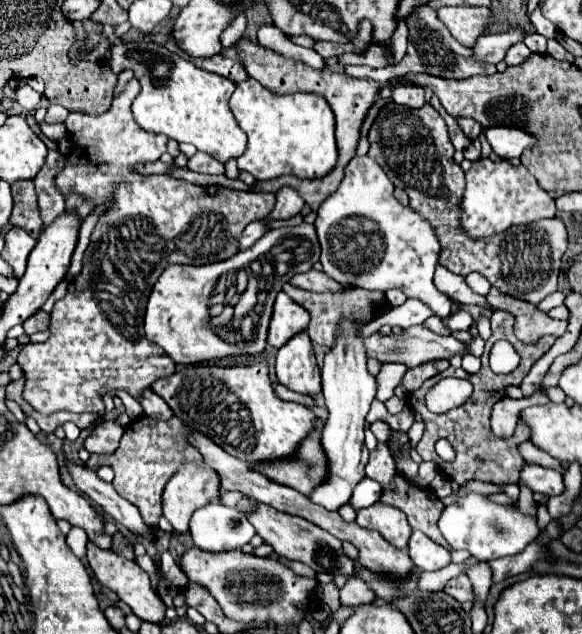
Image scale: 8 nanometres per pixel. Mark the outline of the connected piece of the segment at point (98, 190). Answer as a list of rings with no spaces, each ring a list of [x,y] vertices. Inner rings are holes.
[[[130,79],[120,95],[114,97],[110,109],[102,115],[70,113],[64,121],[68,137],[76,143],[76,149],[66,157],[66,167],[56,177],[58,189],[68,195],[76,191],[90,197],[96,205],[114,197],[114,205],[94,227],[90,245],[82,259],[82,271],[68,285],[64,299],[56,301],[50,313],[52,337],[46,343],[26,343],[18,355],[18,365],[26,373],[24,399],[42,415],[52,415],[58,411],[72,413],[104,413],[102,395],[114,389],[126,389],[132,397],[140,397],[142,389],[148,389],[156,379],[172,375],[176,363],[164,355],[162,347],[148,343],[144,335],[144,313],[150,291],[158,281],[158,275],[174,263],[180,265],[206,265],[230,259],[236,255],[236,243],[244,227],[256,219],[266,219],[274,209],[274,193],[248,193],[228,187],[198,187],[188,181],[178,181],[168,175],[140,175],[132,167],[136,163],[158,161],[166,149],[168,137],[158,133],[148,133],[132,119],[132,101],[140,93],[138,79]]]

